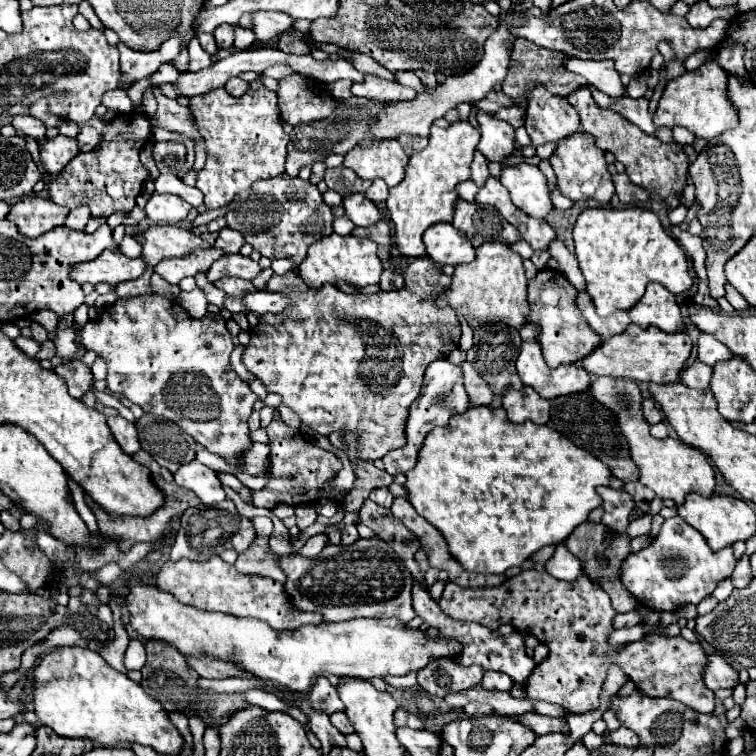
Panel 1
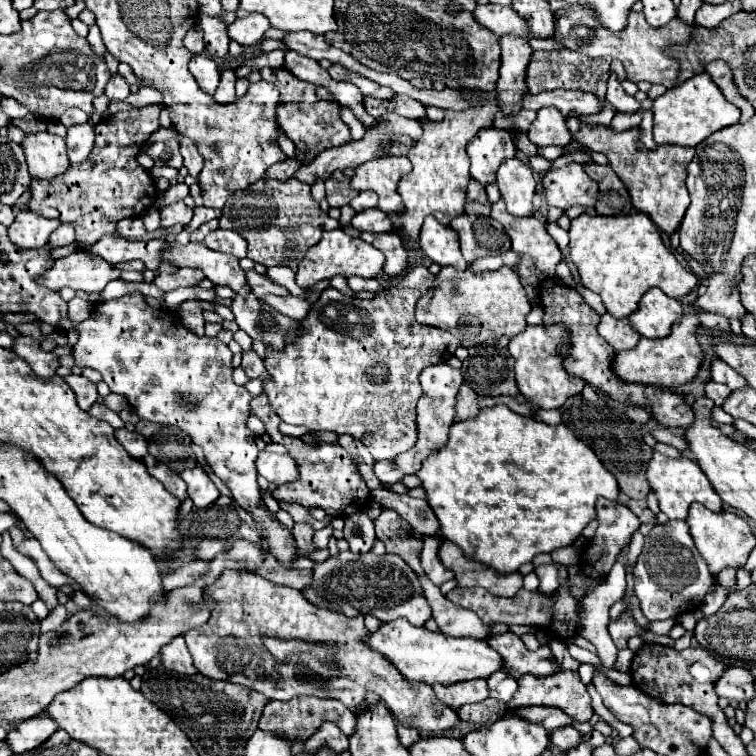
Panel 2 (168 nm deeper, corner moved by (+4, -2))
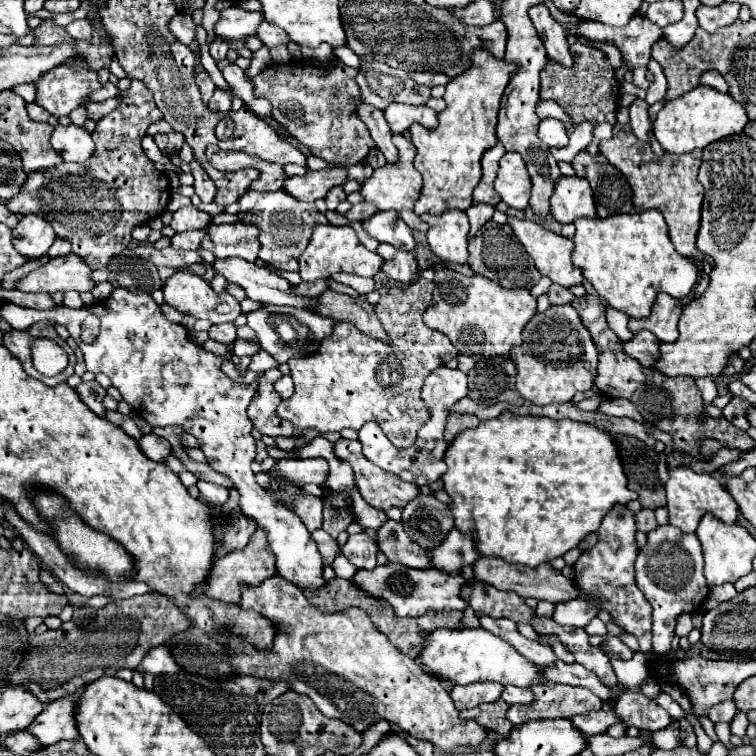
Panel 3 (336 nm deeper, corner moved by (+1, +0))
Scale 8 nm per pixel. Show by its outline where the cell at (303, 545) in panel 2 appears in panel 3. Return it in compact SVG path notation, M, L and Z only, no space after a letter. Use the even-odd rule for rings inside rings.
M316 530L316 532L312 532L312 538L314 538L316 544L318 544L318 550L320 550L322 558L324 558L324 564L326 564L326 566L332 566L334 558L340 554L340 546L338 546L338 542L336 542L330 534L326 534L324 530Z

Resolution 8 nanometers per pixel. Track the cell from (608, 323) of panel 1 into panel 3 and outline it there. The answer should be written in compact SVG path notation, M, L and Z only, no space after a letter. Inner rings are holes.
M648 330L634 334L634 338L622 346L626 354L642 362L642 366L652 366L660 358L660 340L656 340L656 336Z

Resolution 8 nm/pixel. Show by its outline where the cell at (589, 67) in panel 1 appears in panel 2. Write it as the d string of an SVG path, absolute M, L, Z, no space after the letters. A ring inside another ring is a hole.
M613 72L607 78L607 94L605 94L605 100L611 102L619 112L637 112L639 106L641 106L633 96L629 96L621 88L621 84L619 84L619 80L617 80L617 76Z

